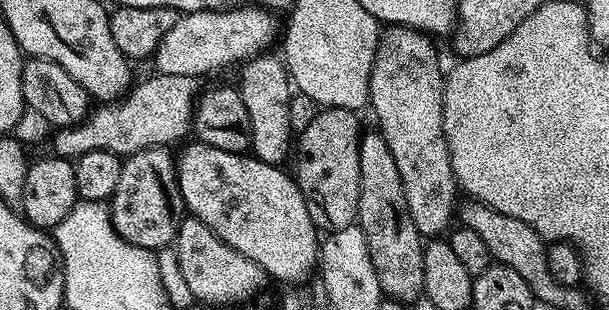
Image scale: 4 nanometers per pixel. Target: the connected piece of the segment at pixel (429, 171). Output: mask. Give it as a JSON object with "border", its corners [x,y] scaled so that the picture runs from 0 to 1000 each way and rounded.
{"border":[[[645,81],[631,97],[616,148],[616,200],[606,255],[606,352],[616,361],[616,377],[622,387],[619,426],[632,448],[645,500],[645,526],[652,526],[652,565],[658,565],[665,642],[685,745],[696,768],[714,771],[726,755],[721,748],[727,735],[732,742],[742,723],[739,713],[747,687],[747,610],[750,623],[741,490],[734,484],[734,452],[727,442],[731,223],[721,213],[721,171],[703,110],[668,81]]]}

